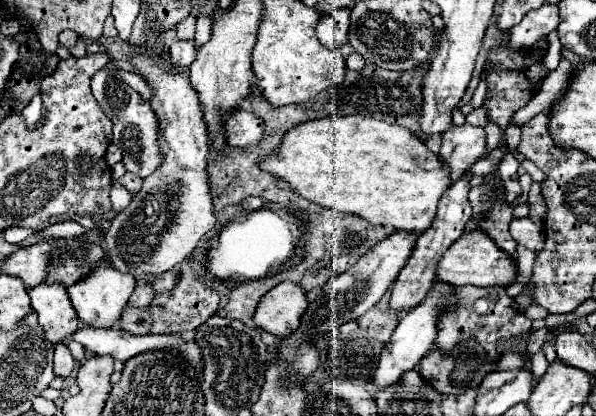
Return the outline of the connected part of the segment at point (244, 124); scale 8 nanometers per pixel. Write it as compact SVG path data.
M242 108L230 112L226 120L226 138L234 148L254 148L264 138L264 122Z

